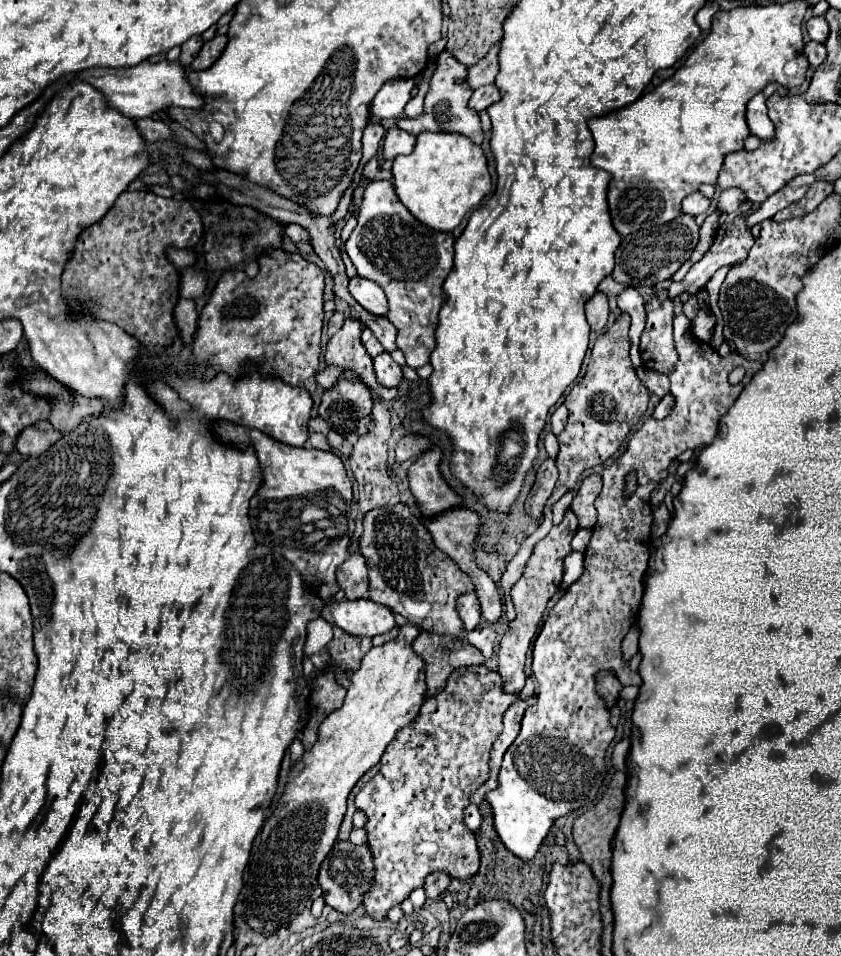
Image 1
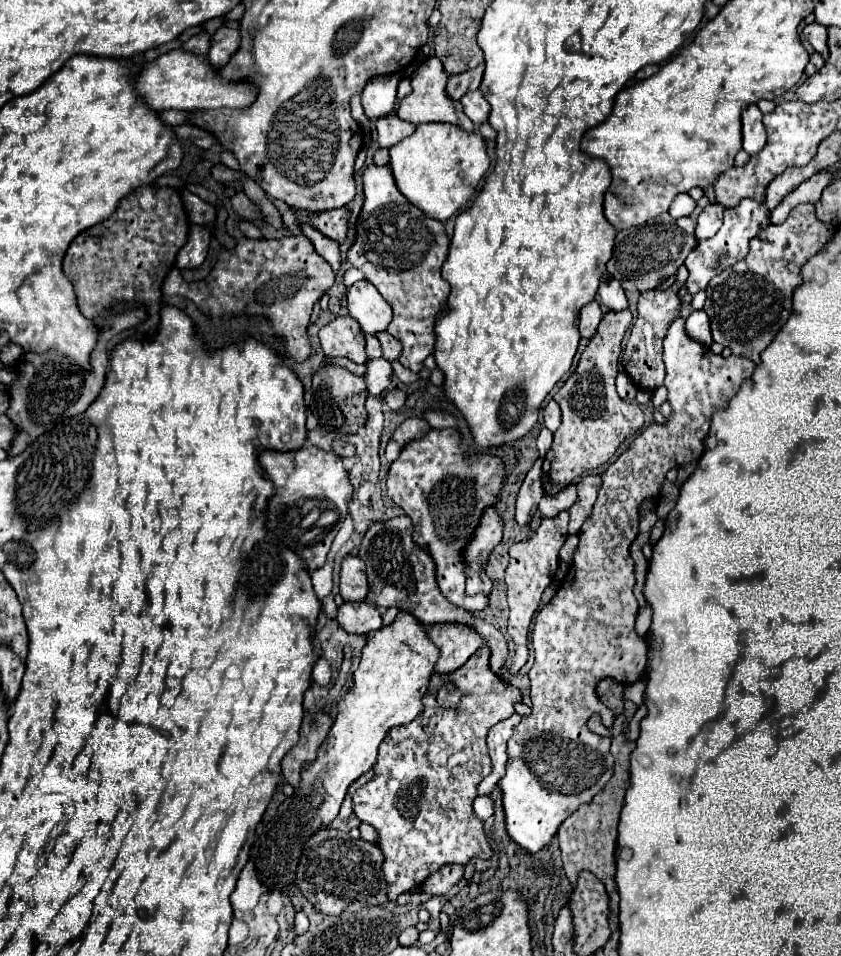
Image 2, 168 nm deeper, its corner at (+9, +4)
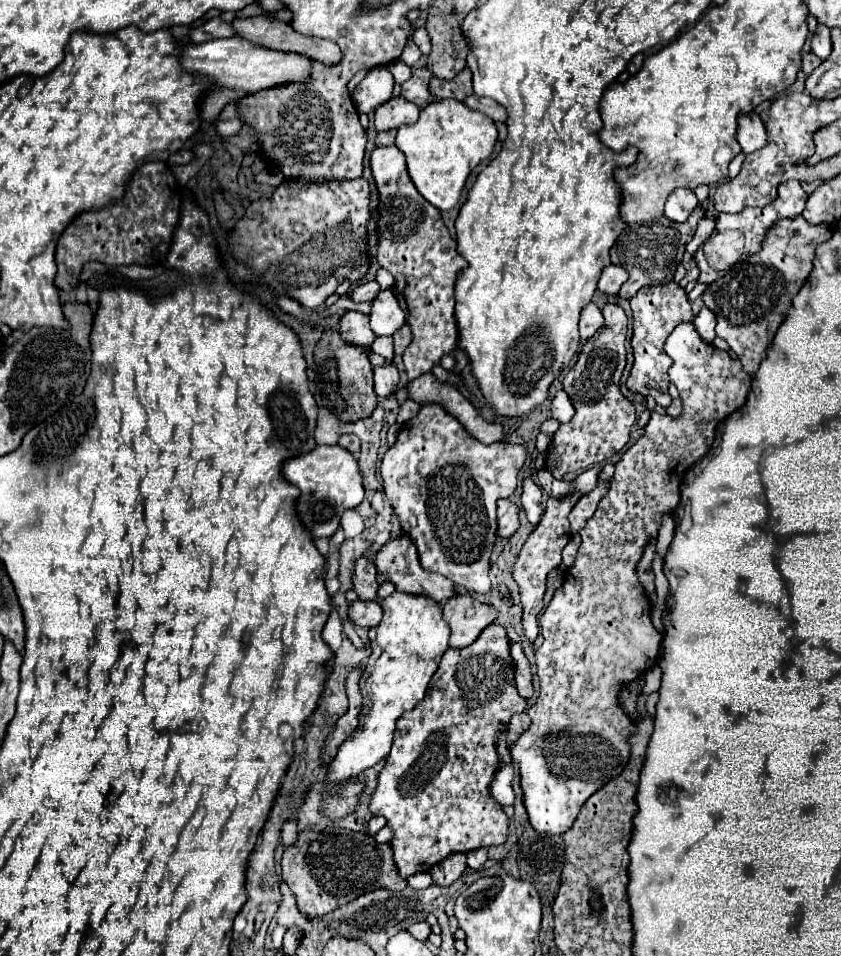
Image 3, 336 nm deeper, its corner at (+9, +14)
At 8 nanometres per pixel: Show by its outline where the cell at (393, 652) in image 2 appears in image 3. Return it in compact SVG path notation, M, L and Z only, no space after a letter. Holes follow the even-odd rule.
M394 592L380 600L380 606L384 616L376 628L370 628L372 654L360 682L362 696L364 700L372 700L372 706L368 714L360 718L358 730L354 730L338 748L338 754L328 768L330 782L350 780L388 756L396 720L426 696L430 678L436 672L442 654L448 650L450 626L442 618L440 604L432 598Z

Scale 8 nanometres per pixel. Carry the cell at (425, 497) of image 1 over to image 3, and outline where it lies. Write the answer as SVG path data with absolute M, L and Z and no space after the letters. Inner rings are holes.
M424 404L416 418L400 426L396 442L386 450L380 476L384 494L392 500L394 512L402 532L416 544L424 570L442 574L454 584L464 586L468 592L486 594L490 590L490 556L496 544L496 502L512 496L516 490L516 476L526 460L526 448L510 442L482 444L472 438L464 426L444 410L442 404Z

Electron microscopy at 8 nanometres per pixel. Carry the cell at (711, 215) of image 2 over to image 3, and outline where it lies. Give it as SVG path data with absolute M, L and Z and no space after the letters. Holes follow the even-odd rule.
M702 218L702 222L698 224L698 228L696 228L696 234L694 234L694 240L688 244L688 252L694 256L696 254L696 250L712 236L712 232L714 232L714 218Z

